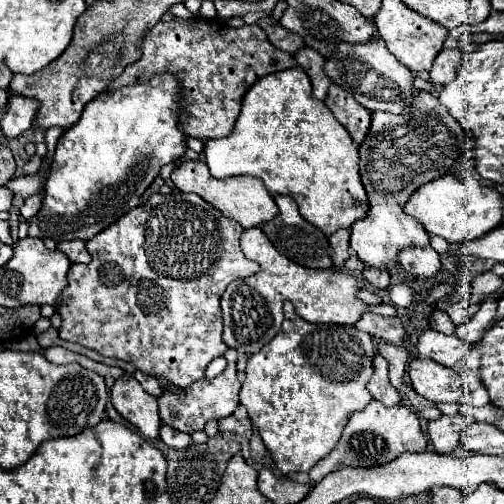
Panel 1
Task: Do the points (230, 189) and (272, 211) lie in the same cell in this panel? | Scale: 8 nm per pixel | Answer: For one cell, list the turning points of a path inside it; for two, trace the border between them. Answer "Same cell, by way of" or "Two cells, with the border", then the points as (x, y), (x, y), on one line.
Same cell, by way of (246, 190)

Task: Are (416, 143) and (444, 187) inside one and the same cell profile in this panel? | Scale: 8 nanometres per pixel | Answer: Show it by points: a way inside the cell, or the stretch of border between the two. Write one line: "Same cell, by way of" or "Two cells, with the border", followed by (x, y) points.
Two cells, with the border (407, 203), (409, 198), (422, 185), (435, 181), (440, 177), (453, 175), (463, 180), (467, 178), (478, 179)

